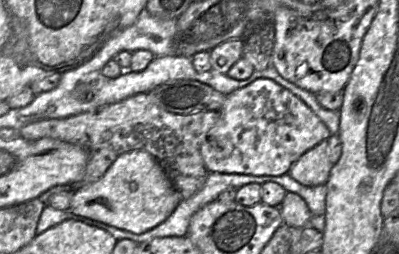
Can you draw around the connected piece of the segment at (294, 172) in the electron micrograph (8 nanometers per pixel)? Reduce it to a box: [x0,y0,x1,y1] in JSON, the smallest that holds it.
[288,139,333,186]

